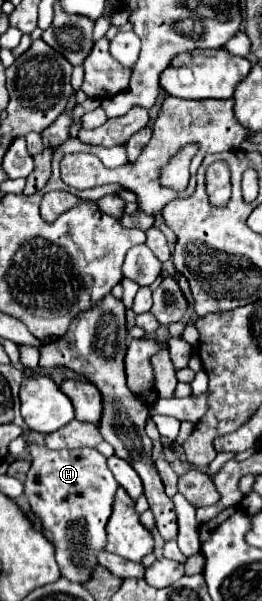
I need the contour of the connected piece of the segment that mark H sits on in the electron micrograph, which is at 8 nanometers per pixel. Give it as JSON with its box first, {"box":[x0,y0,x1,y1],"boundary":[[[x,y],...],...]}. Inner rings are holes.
{"box":[25,443,117,583],"boundary":[[[29,443],[31,451],[31,469],[27,473],[25,481],[25,497],[31,505],[31,509],[41,517],[45,531],[53,535],[55,545],[55,557],[61,567],[61,575],[69,581],[83,583],[89,579],[93,567],[97,567],[97,551],[105,547],[105,523],[111,515],[111,503],[113,495],[117,491],[117,483],[113,473],[107,467],[107,459],[97,449],[61,449],[53,451],[47,445]]]}

